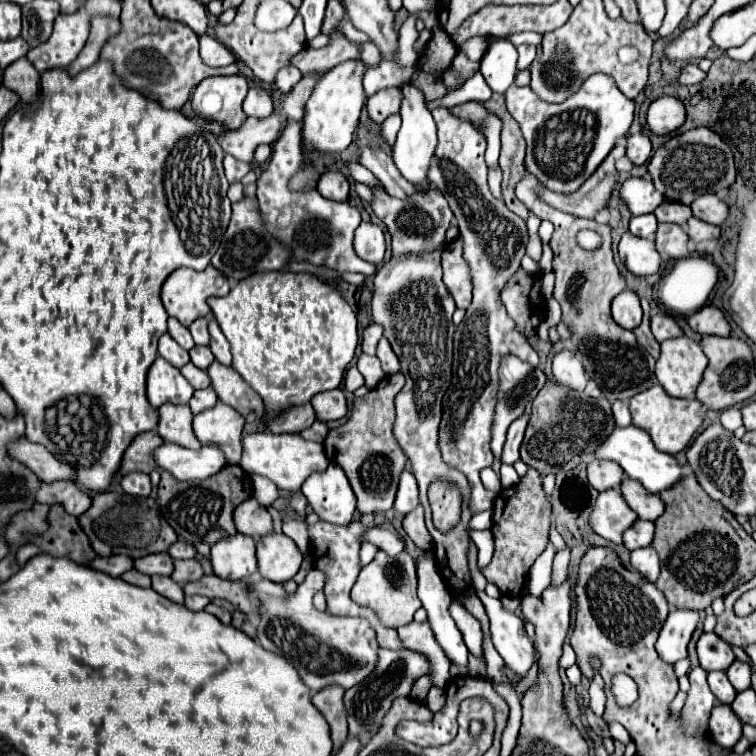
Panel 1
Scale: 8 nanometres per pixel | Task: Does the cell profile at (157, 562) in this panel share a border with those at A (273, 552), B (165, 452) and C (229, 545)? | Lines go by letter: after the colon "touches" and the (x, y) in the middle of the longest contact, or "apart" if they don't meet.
A: apart
B: apart
C: apart

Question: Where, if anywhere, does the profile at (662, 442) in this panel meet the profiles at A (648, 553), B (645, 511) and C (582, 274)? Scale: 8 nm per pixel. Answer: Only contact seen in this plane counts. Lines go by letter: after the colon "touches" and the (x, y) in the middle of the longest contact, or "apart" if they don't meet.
A: apart
B: apart
C: touches (642, 391)

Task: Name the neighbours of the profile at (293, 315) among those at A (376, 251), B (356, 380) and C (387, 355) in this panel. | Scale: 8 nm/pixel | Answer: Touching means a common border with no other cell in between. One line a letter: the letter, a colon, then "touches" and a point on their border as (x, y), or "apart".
A: apart
B: touches (346, 370)
C: apart

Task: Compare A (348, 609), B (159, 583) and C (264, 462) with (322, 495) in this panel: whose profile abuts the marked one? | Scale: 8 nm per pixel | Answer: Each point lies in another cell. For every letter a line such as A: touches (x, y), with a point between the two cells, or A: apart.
A: touches (336, 525)
B: apart
C: touches (313, 473)

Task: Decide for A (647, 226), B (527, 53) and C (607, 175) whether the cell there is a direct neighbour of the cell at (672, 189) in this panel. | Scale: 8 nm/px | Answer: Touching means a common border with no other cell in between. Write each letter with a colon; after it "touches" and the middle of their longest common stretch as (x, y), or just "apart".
A: apart
B: apart
C: apart

